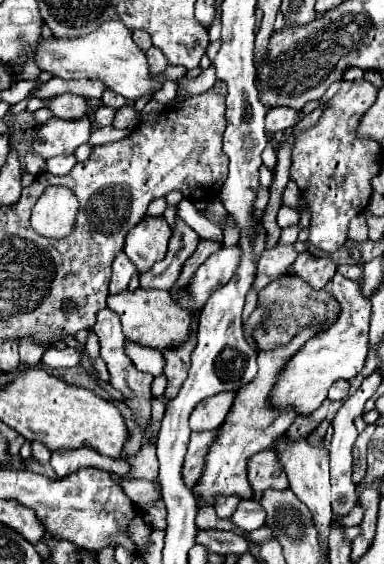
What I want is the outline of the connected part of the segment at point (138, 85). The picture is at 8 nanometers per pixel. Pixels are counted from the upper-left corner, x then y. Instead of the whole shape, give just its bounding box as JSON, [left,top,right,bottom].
[37,22,161,102]

